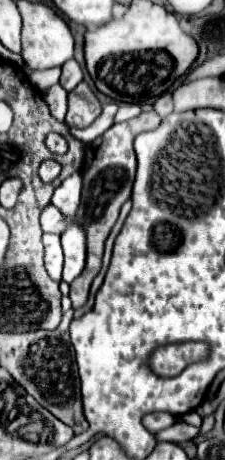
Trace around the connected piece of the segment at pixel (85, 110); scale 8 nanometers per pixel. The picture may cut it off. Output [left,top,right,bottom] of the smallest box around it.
[67,82,101,128]

